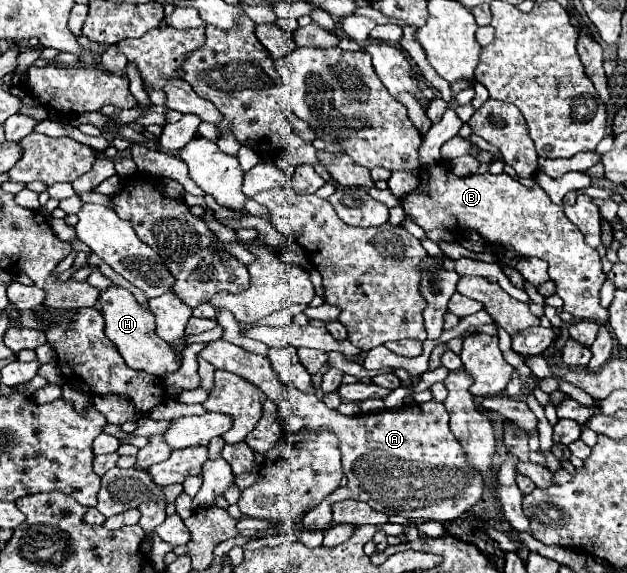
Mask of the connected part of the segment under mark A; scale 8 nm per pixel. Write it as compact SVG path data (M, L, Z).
M224 339L210 343L200 355L216 369L232 371L263 390L266 397L277 405L280 418L285 420L287 414L298 415L306 419L306 429L330 429L338 435L342 467L348 477L348 485L338 487L334 493L330 493L330 497L326 497L326 501L322 501L322 505L306 513L302 519L304 529L328 529L332 525L330 505L344 499L360 499L386 515L396 513L406 519L434 519L440 523L460 517L482 499L482 475L478 469L466 463L464 449L448 429L448 413L442 403L414 403L396 411L382 411L364 415L362 419L352 419L328 409L314 393L302 393L282 385L282 381L274 377L270 361L266 361L262 355L250 353Z

